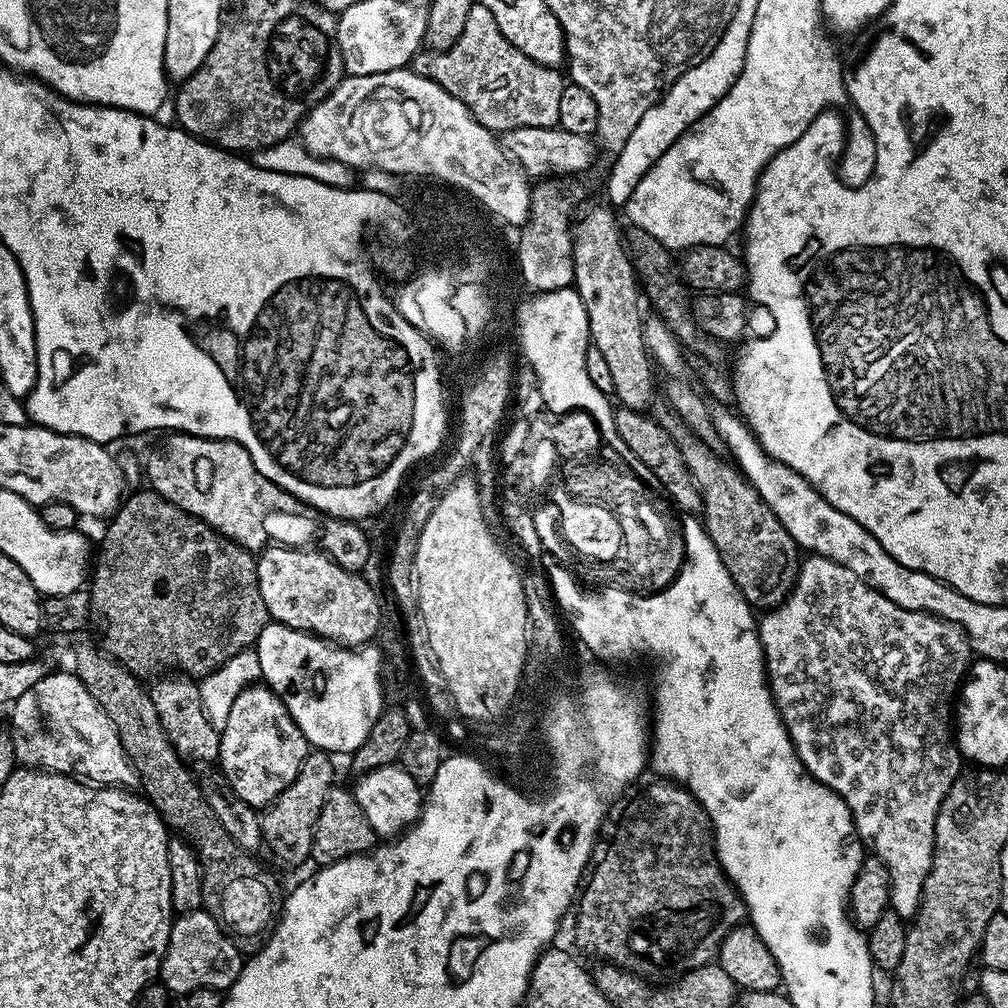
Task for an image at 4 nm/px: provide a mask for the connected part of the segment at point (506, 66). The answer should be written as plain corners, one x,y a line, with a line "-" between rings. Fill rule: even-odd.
479,2
473,3
462,38
445,52
421,50
413,58
412,71
428,76
458,102
472,111
472,117
493,134
503,134
526,126
554,128
560,123
558,105
566,80
555,68
534,62
514,47
498,30
494,14

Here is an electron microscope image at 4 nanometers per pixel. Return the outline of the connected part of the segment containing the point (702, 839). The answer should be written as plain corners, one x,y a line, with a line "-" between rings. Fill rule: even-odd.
660,778
657,781
657,784
650,785
641,796
636,796
629,802
628,809
625,810
624,817
620,820
620,829
617,830
616,837
612,840
612,845
605,850
604,857
600,861
599,859
595,861
587,877
586,887
578,900
580,913
576,916
576,944
582,951
597,956
595,958
597,961
614,963
644,978
652,978
656,968
677,968
677,973
683,974
692,971
693,968
701,968
704,964
713,963
714,957
720,950
721,937
727,935
729,929
743,925
746,920
744,899
730,883
719,858
716,857
714,829
712,823
708,821
706,810
698,802
696,795
689,792
683,784
677,784
667,778

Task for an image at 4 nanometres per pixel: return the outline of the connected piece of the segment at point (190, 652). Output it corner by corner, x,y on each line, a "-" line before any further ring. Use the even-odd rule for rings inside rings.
143,491
136,492
133,496
131,493
107,521
108,529
105,530
104,537
100,540
100,553
97,556
95,553
94,567
90,572
90,584
92,580
90,624
91,627
96,627
96,632
100,635
99,647
138,678
145,678
144,676
152,678
157,674
167,673
169,670
175,670
177,673
193,678
203,678
218,670
226,662
230,662
238,653
251,649
255,645
256,639
262,634
262,630
270,623
266,602
262,602
262,590
258,590
257,557
242,546
225,540
222,534
218,534
218,530
214,530
206,522
194,518
186,510
174,506
174,502
162,498
154,491

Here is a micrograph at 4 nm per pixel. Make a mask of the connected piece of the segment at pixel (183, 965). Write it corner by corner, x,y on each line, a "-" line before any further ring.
203,910
182,912
172,921
158,980
172,994
187,994
203,988
227,990
240,977
241,967
240,949
234,946
232,939
224,933
220,923
210,913

